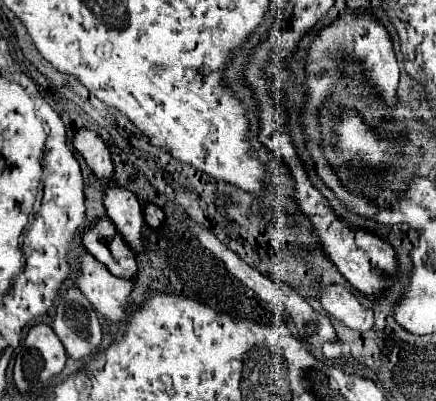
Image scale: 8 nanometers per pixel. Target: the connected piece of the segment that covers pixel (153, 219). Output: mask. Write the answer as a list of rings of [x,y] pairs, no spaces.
[[[144,203],[142,205],[142,211],[146,213],[146,223],[152,227],[152,229],[156,229],[156,227],[160,227],[162,223],[164,223],[164,213],[162,213],[162,209],[158,207],[158,205],[154,205],[154,203]]]

